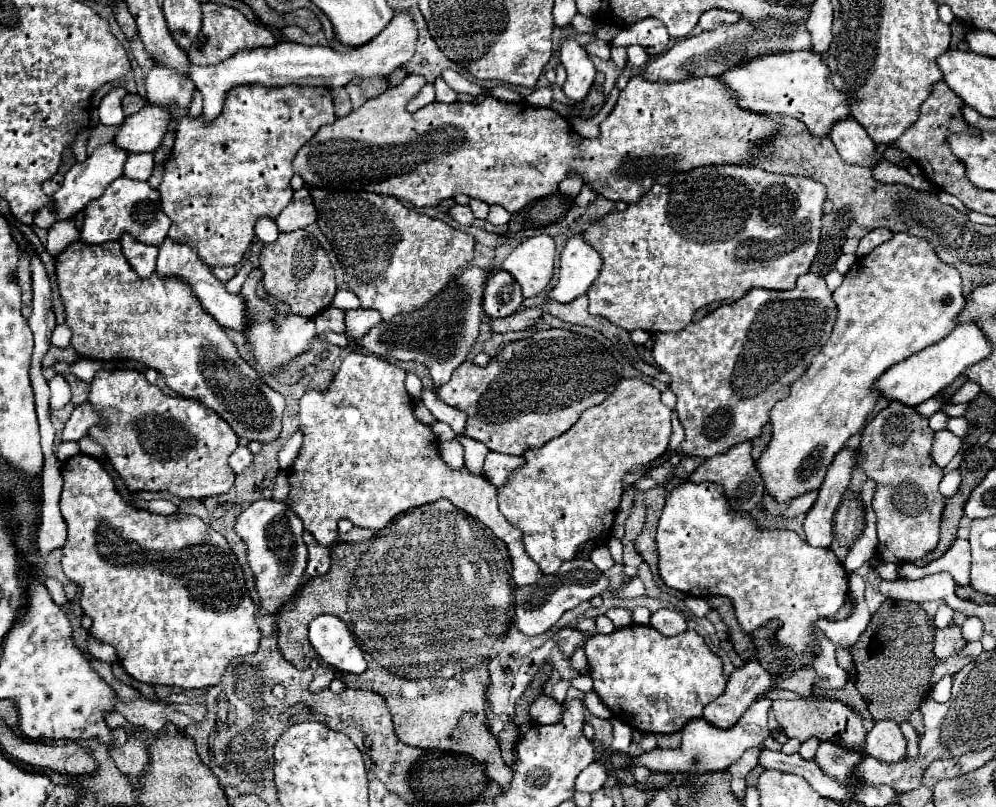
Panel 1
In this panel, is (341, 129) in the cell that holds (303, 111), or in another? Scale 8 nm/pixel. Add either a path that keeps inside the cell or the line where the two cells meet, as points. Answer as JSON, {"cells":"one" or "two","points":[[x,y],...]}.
{"cells":"two","points":[[294,173],[294,160],[301,147],[307,141],[310,141],[321,127],[333,124],[336,118]]}

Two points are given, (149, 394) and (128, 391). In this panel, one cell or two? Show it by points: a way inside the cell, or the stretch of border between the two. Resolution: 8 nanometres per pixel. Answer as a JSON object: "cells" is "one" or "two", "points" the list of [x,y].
{"cells":"one","points":[[138,391]]}

